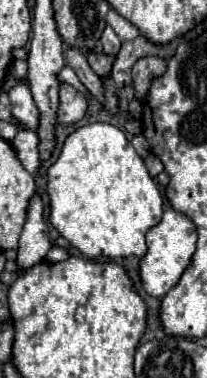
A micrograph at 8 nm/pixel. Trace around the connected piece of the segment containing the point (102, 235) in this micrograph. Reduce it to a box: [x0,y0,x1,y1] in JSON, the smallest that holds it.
[46,123,162,259]

